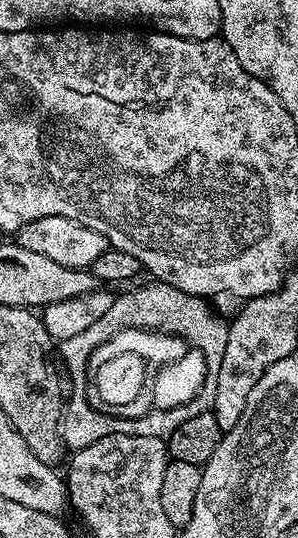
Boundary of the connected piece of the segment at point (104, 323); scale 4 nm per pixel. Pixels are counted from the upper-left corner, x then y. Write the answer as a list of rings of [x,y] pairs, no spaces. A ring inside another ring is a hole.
[[[151,283],[152,285],[144,285],[141,289],[132,289],[129,293],[124,293],[121,297],[117,296],[115,300],[113,300],[112,306],[110,307],[110,311],[106,311],[106,315],[102,315],[102,319],[98,319],[98,323],[94,323],[91,327],[86,327],[86,330],[82,331],[81,334],[74,335],[73,338],[66,339],[62,342],[59,342],[58,349],[60,349],[60,357],[64,363],[64,367],[68,373],[68,377],[70,379],[70,383],[72,385],[72,395],[69,394],[65,404],[65,411],[61,418],[61,433],[63,435],[65,446],[72,451],[77,449],[81,449],[82,447],[88,447],[91,443],[96,443],[99,439],[104,438],[106,435],[114,435],[114,434],[124,434],[124,435],[145,435],[147,438],[164,438],[164,429],[177,429],[180,424],[183,423],[186,419],[194,419],[194,415],[202,415],[203,413],[209,412],[211,410],[212,404],[214,403],[214,395],[218,392],[218,369],[222,367],[222,357],[226,355],[226,339],[228,338],[228,327],[229,322],[227,320],[223,321],[220,317],[215,317],[214,314],[208,310],[209,302],[202,297],[195,297],[194,295],[190,295],[189,293],[183,293],[181,289],[175,289],[172,285],[166,285],[163,283]],[[121,329],[151,329],[153,331],[159,331],[162,333],[175,333],[177,337],[183,337],[185,341],[188,342],[189,346],[193,349],[200,349],[202,355],[205,357],[206,361],[206,371],[208,374],[205,377],[205,382],[202,383],[201,390],[198,391],[196,395],[194,395],[192,401],[187,402],[186,406],[188,407],[188,413],[184,413],[184,409],[180,408],[180,413],[171,413],[170,410],[160,410],[158,408],[153,408],[152,412],[148,414],[146,417],[114,417],[114,416],[106,416],[104,413],[100,413],[95,409],[90,409],[89,401],[85,397],[85,372],[88,370],[88,363],[90,359],[90,355],[94,353],[98,346],[101,346],[102,343],[108,342],[110,338],[114,336],[114,334],[120,332]]]

